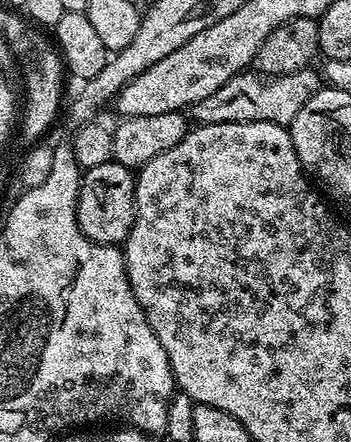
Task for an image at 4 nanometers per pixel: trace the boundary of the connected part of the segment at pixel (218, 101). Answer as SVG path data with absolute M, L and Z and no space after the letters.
M309 66L285 76L266 76L256 70L238 73L226 86L218 86L214 94L193 104L190 116L197 125L229 124L230 122L274 122L291 126L298 110L314 98L322 87L322 76L315 67Z

